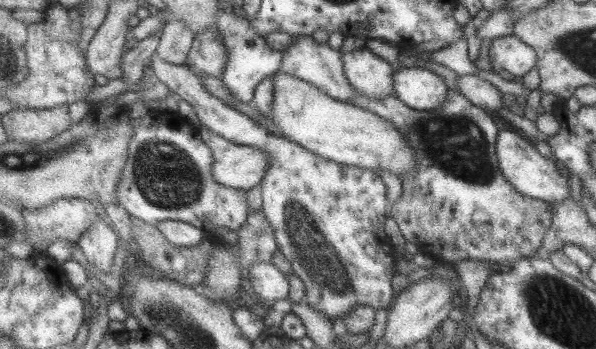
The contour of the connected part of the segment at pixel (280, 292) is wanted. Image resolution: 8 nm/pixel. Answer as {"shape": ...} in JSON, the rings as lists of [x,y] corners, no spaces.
{"shape":[[[255,261],[249,269],[250,282],[258,296],[266,302],[289,300],[291,283],[288,274],[267,261]]]}

